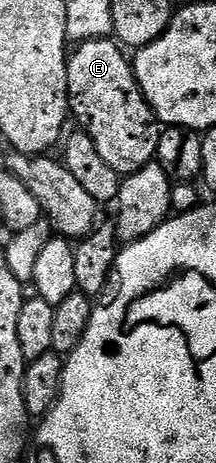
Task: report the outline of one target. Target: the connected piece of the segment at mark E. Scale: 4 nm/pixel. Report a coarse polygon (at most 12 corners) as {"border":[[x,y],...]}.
{"border":[[113,39],[66,61],[70,115],[122,178],[162,128]]}

